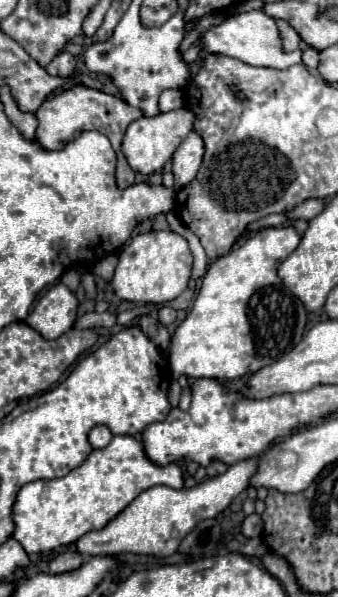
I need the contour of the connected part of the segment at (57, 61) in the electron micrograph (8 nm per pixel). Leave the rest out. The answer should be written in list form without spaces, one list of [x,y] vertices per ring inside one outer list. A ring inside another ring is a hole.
[[[60,51],[60,53],[46,65],[46,71],[48,71],[50,75],[58,75],[58,77],[68,77],[74,69],[76,69],[76,59],[74,59],[74,55],[70,55],[68,51]]]

